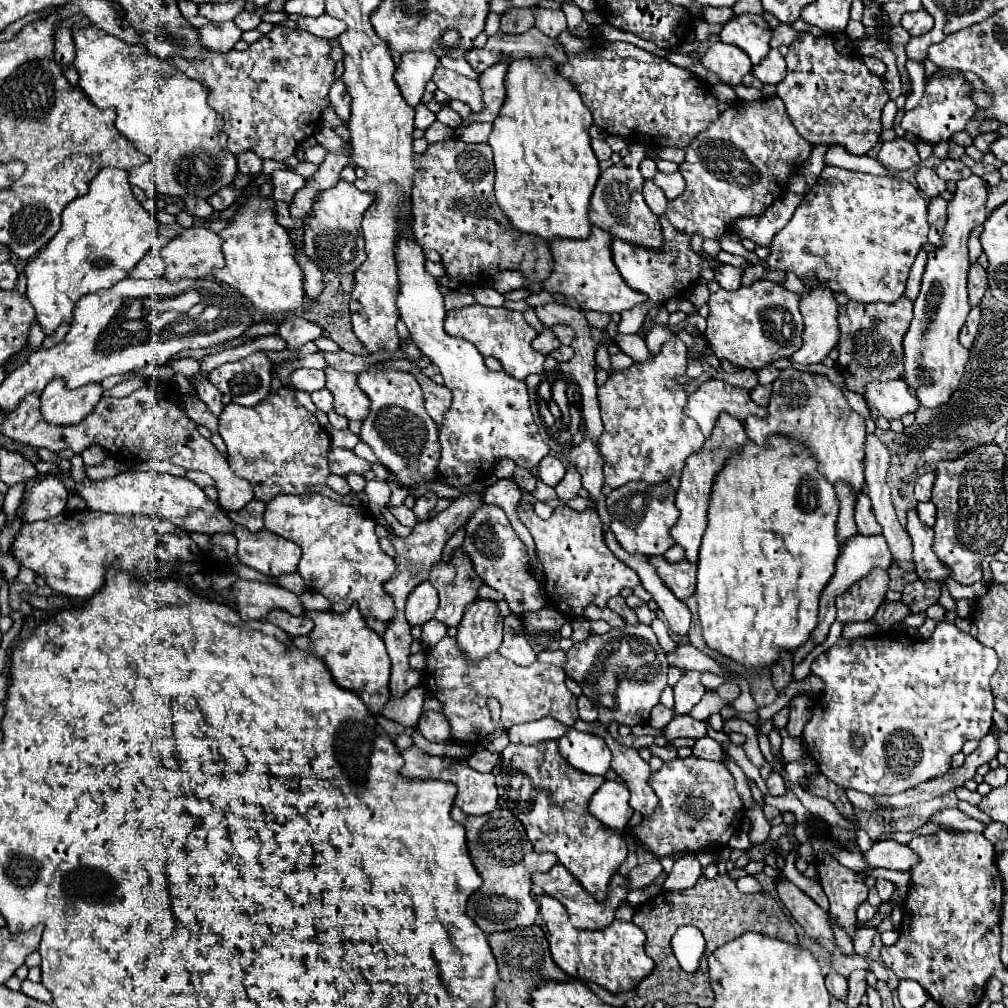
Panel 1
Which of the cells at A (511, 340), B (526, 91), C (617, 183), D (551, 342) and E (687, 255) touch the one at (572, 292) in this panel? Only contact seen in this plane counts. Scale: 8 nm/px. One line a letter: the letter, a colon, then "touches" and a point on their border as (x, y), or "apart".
A: apart
B: touches (573, 238)
C: touches (603, 229)
D: apart
E: touches (621, 274)

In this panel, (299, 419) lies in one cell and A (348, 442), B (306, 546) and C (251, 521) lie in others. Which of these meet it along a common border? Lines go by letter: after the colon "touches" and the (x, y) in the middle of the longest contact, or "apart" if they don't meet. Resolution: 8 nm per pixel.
A: touches (330, 440)
B: touches (289, 494)
C: touches (259, 500)

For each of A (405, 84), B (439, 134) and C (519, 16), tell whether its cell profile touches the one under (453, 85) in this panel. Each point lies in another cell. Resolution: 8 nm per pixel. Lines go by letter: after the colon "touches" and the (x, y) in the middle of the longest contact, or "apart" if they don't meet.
A: touches (434, 71)
B: apart
C: apart

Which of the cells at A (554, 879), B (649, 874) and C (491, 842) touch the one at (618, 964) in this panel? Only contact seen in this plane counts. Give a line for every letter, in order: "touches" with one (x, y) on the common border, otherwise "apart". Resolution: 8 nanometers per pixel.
A: touches (569, 916)
B: apart
C: touches (538, 910)

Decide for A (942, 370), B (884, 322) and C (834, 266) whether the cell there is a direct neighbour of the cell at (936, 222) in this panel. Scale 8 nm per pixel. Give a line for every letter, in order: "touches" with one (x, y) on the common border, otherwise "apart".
A: touches (944, 226)
B: apart
C: touches (927, 221)

